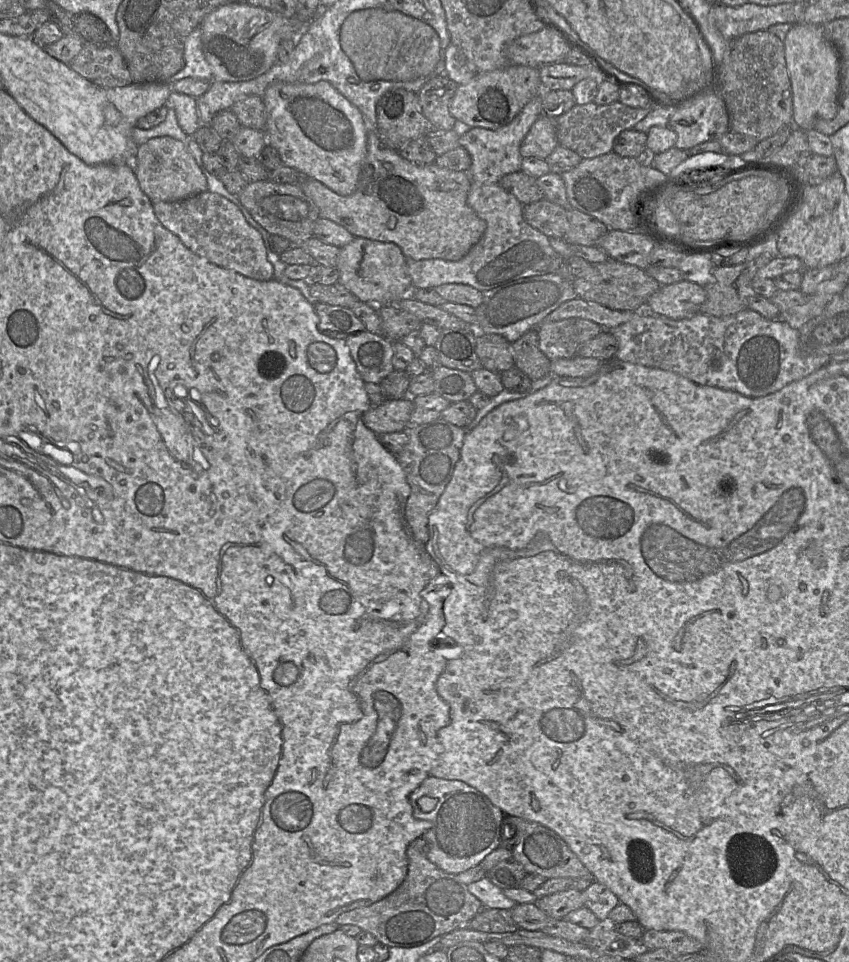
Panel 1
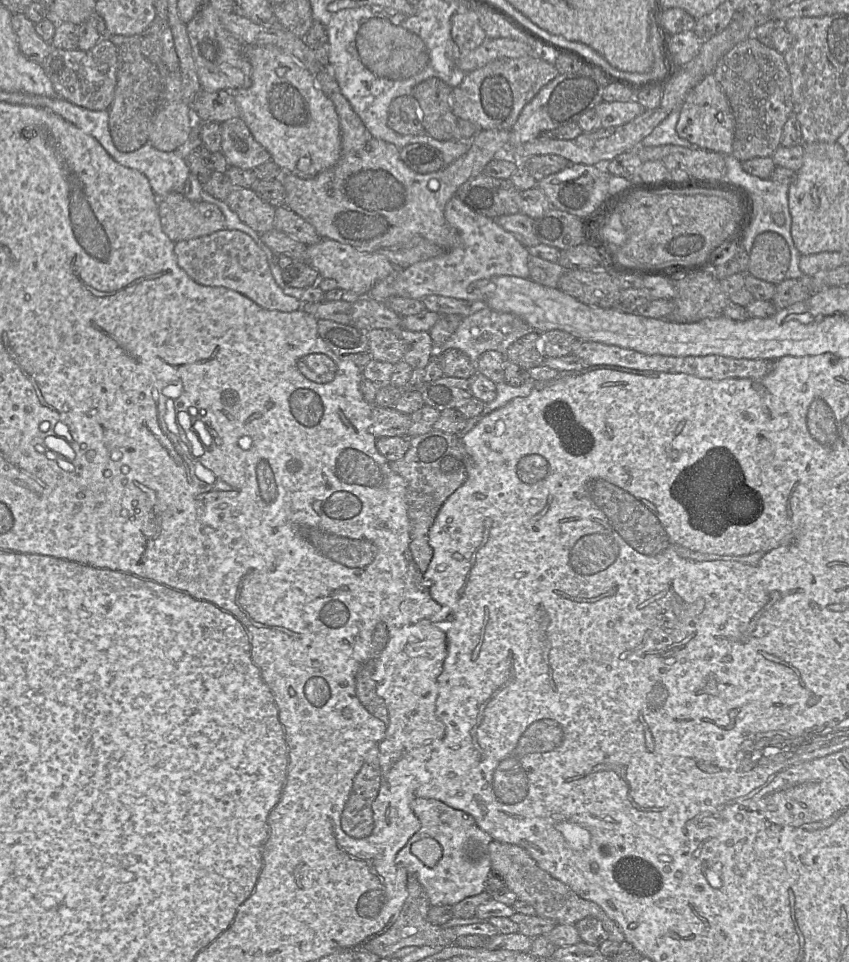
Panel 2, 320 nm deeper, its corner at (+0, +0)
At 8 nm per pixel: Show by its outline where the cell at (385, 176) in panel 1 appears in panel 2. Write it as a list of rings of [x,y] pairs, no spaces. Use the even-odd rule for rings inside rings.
[[[331,64],[315,75],[315,81],[336,109],[341,132],[341,155],[333,167],[311,179],[284,173],[281,181],[286,191],[285,206],[309,222],[321,239],[335,240],[361,252],[384,255],[396,269],[405,269],[417,262],[449,253],[460,246],[459,232],[445,218],[446,204],[462,184],[483,173],[485,166],[494,158],[509,157],[510,130],[480,130],[470,141],[470,148],[463,156],[437,172],[418,174],[401,160],[401,149],[370,133],[341,92],[331,72]]]

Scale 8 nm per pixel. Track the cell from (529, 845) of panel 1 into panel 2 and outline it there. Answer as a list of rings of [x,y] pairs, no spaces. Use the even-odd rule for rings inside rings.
[[[492,840],[489,845],[491,865],[505,881],[506,887],[514,892],[519,900],[534,907],[540,917],[553,919],[558,924],[575,925],[585,917],[595,917],[601,921],[608,939],[618,942],[625,941],[624,934],[603,909],[596,903],[586,900],[575,893],[569,886],[543,870],[529,853],[519,845]]]

